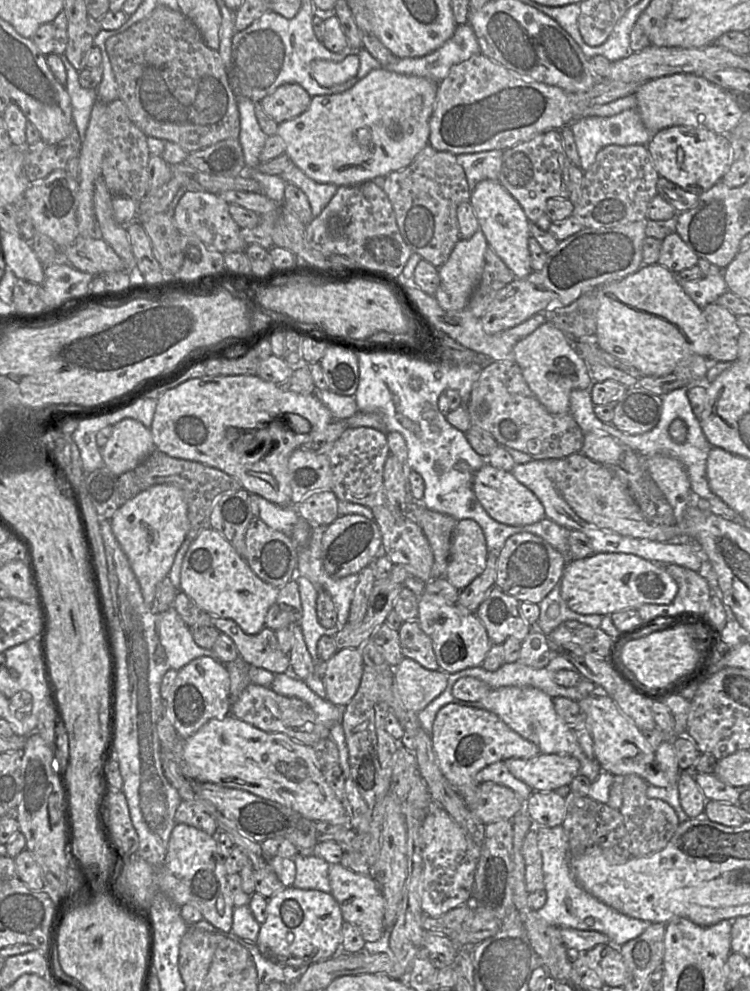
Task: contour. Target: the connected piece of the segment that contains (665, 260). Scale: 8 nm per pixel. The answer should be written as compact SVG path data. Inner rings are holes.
M674 232L662 239L657 264L678 273L697 265L698 261L699 257L677 233Z

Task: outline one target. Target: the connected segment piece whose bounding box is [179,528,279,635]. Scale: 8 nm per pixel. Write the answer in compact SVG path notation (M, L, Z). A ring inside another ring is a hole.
M208 528L197 536L185 554L181 567L179 591L184 592L197 607L207 614L218 618L231 619L246 634L255 635L265 627L266 614L275 603L279 589L262 581L220 532Z

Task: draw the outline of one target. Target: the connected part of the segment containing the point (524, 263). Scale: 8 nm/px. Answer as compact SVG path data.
M496 179L479 182L469 200L477 216L480 230L488 246L513 271L515 279L522 279L532 272L528 241L531 237L530 222L519 202Z

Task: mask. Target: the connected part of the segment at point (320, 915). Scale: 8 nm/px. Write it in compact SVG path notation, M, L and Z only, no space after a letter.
M290 886L268 899L266 920L255 943L267 960L305 970L341 952L343 924L341 908L331 893Z

